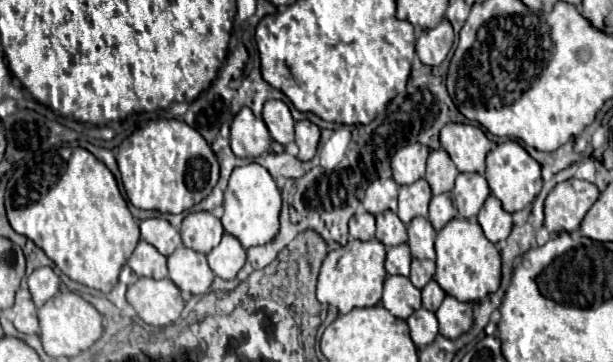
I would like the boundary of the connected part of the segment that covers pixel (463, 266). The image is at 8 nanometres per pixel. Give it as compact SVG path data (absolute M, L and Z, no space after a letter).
M464 218L450 220L436 236L436 274L434 280L442 286L442 290L460 302L478 302L488 294L494 294L500 288L502 264L498 248L482 234L478 222L470 222Z

